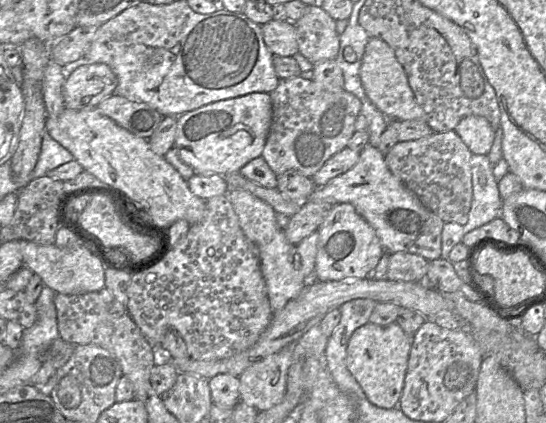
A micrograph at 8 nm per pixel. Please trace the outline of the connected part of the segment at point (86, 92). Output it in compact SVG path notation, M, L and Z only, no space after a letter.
M104 63L82 64L65 79L62 95L66 108L89 110L113 94L118 79Z

